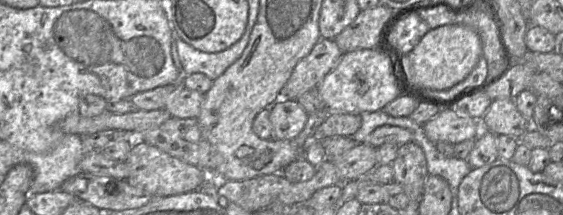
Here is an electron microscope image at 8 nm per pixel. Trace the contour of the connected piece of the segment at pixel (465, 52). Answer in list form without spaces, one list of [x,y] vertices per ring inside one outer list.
[[[457,24],[430,29],[419,43],[402,57],[403,79],[416,90],[440,91],[463,81],[482,57],[481,41],[471,27]]]

